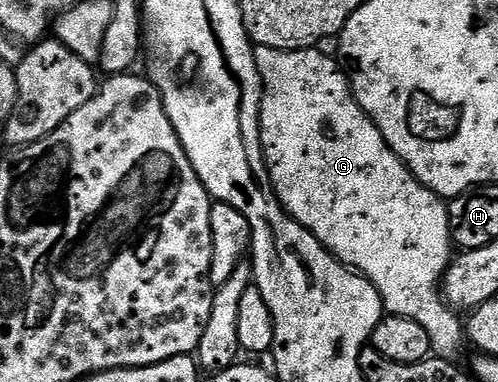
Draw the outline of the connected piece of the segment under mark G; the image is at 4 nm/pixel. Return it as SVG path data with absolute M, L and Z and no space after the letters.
M255 47L254 52L255 64L263 79L263 94L259 101L259 144L263 146L263 162L267 165L267 176L271 178L271 190L274 191L279 204L291 218L297 220L305 229L309 229L309 233L313 233L313 237L317 237L317 241L321 241L321 245L326 251L330 251L340 263L350 267L353 271L358 271L375 286L383 302L383 310L387 315L396 315L405 317L409 321L417 321L417 325L421 325L421 329L425 329L425 333L429 333L432 352L438 358L455 363L458 360L459 346L465 343L465 327L461 319L459 323L458 317L455 316L458 314L444 302L437 292L443 273L453 258L447 203L440 196L433 194L428 187L423 187L415 179L413 172L391 152L391 146L384 141L375 122L359 108L359 102L351 93L348 76L344 74L340 64L332 56L323 55L318 49L274 51L268 47Z

